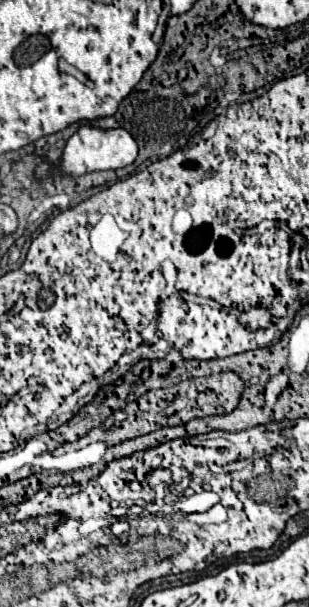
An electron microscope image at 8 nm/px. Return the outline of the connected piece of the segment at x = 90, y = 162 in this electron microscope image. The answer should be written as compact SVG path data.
M84 124L66 142L66 148L62 152L62 170L68 176L80 176L96 170L116 170L116 168L130 166L136 160L136 156L138 156L138 144L128 130L124 128L102 130L102 128Z

